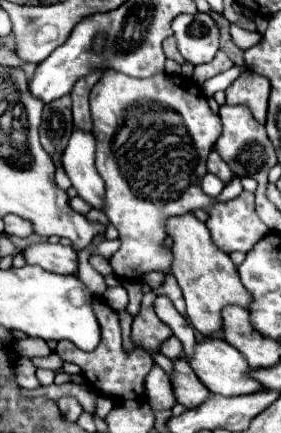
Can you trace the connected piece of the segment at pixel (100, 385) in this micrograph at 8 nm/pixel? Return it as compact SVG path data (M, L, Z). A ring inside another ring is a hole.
M94 298L92 308L94 308L94 314L96 314L96 318L100 322L100 330L102 330L100 344L92 352L84 352L84 350L76 348L70 340L60 340L56 346L56 354L64 362L78 364L82 368L86 384L90 384L98 392L108 392L120 400L140 400L144 396L144 378L150 372L150 368L154 366L152 356L142 348L132 348L130 352L124 350L118 314L102 298Z

